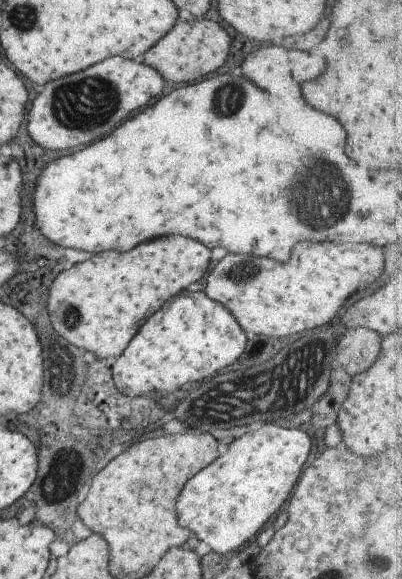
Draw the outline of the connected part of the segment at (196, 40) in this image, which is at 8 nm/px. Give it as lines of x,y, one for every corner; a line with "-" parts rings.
195,18
186,22
175,22
173,27
160,37
147,53
143,53
143,65
159,71
167,83
189,83
215,69
219,69
229,55
227,33
213,21

